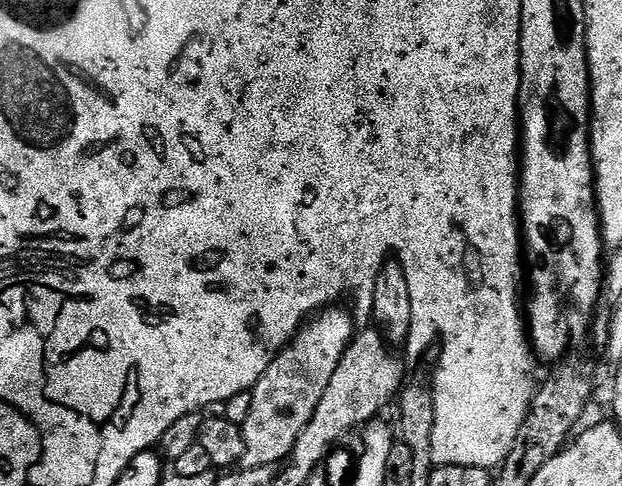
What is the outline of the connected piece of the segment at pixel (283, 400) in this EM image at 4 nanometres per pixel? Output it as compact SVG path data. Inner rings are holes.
M334 305L307 319L268 369L264 369L260 381L249 392L250 408L246 411L246 420L240 423L244 435L240 462L243 468L281 464L289 456L308 421L312 421L312 413L316 413L316 405L320 405L320 397L324 397L324 389L328 389L328 381L332 381L332 373L336 373L336 365L340 365L340 357L344 357L356 334L353 314L340 308Z

